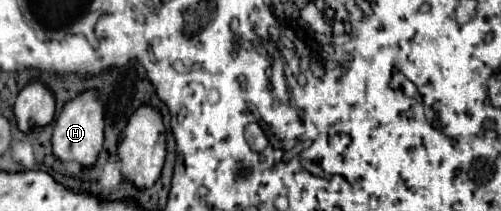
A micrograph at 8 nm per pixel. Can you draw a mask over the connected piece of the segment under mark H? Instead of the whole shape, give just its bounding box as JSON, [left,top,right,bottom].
[51,92,103,166]

